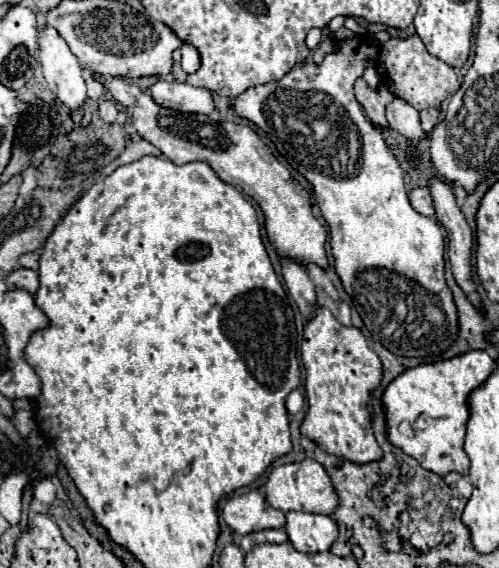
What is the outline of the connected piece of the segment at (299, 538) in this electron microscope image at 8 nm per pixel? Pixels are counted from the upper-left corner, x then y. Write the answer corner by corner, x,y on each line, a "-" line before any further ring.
288,512
284,532
298,552
326,552
338,538
334,518
308,512

